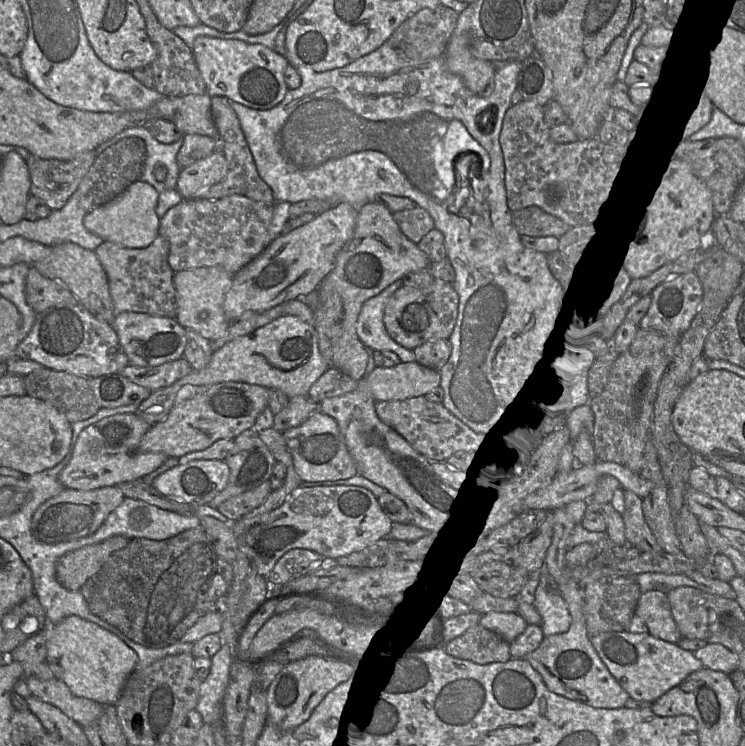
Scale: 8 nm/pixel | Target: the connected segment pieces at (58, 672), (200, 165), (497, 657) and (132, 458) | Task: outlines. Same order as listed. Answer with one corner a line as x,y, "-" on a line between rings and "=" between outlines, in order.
75,615
67,616
57,624
48,621
46,650
46,663
55,678
64,682
74,695
104,706
117,703
137,662
135,651
118,636
=
213,152
180,170
177,190
183,199
201,198
207,189
222,181
227,173
228,162
224,154
=
480,624
468,628
462,635
450,640
445,651
450,656
477,664
506,662
512,658
509,642
=
116,414
88,426
79,434
72,457
61,471
59,481
64,488
91,491
142,479
169,458
163,453
138,452
142,437
151,427
136,414

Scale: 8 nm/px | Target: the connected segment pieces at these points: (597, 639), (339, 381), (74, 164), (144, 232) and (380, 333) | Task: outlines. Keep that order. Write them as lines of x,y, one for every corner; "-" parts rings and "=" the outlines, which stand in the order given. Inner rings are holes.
605,632
590,636
591,643
613,677
630,698
653,703
691,673
704,668
691,651
649,633
=
334,366
326,371
309,389
308,396
317,404
330,397
344,395
357,389
358,381
344,374
=
94,151
84,152
68,160
41,159
32,154
26,160
30,176
30,194
43,201
51,210
61,209
78,188
82,178
95,161
=
133,182
124,192
112,201
86,213
83,219
84,227
109,241
127,248
145,248
159,234
160,218
156,213
159,193
147,182
=
398,279
378,295
366,300
356,321
356,332
366,348
372,350
390,350
397,354
401,362
415,362
413,350
395,342
387,333
383,323
383,313
389,297
402,285

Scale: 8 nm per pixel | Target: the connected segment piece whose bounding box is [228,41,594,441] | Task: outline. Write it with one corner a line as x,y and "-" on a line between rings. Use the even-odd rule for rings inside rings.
386,41
375,51
342,68
316,72
304,66
295,67
301,77
300,87
288,89
284,99
273,108
254,109
230,99
228,99
228,103
238,117
258,174
272,189
276,202
284,201
293,204
303,200
317,199
327,203
330,207
346,202
355,209
359,209
364,204
373,202
376,196
389,194
413,200
418,207
425,209
432,216
434,228
444,235
446,257
455,270
453,287
459,295
457,321
449,338
451,355
446,364
439,370
440,386
444,392
442,404
451,413
473,429
501,435
523,435
526,427
540,416
562,414
563,424
568,428
570,441
573,441
580,432
589,431
591,433
593,429
594,413
587,402
587,373
593,362
593,356
586,345
570,332
559,314
557,302
564,290
548,266
546,253
525,247
521,242
521,235
512,223
512,211
507,205
505,164
499,136
505,113
512,106
511,96
516,90
522,63
493,64
497,68
493,92
488,97
481,97
470,91
459,76
447,69
444,58
429,61
409,60
402,57
-
485,115
488,118
482,122
482,117
-
464,160
470,161
471,167
471,163
475,164
476,162
476,171
472,167
471,175
467,179

